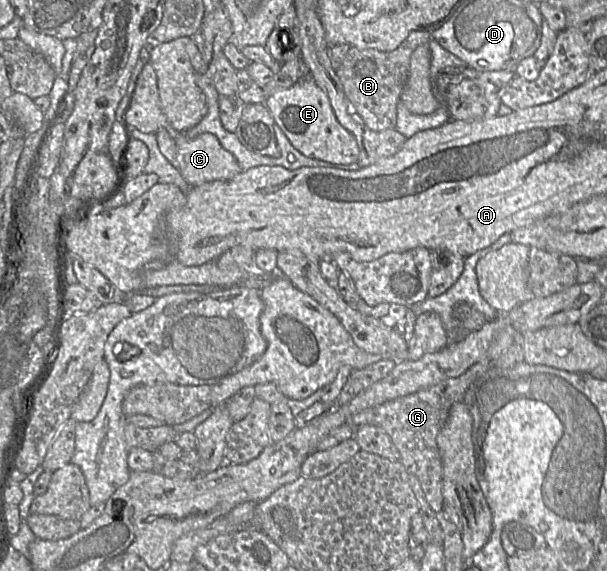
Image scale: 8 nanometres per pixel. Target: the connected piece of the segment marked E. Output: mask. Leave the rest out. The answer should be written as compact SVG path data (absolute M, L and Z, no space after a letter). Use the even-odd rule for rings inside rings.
M311 78L301 79L289 88L267 95L264 104L277 127L306 157L334 164L357 162L360 151L355 137L339 123L328 96Z

